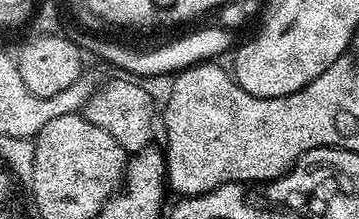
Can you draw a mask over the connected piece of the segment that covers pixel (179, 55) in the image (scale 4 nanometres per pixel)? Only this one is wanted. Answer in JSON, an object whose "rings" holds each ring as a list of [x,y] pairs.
{"rings":[[[216,24],[186,34],[160,48],[152,50],[136,50],[130,46],[90,34],[80,28],[67,29],[66,35],[75,45],[78,45],[82,52],[90,56],[92,54],[98,59],[124,71],[121,73],[136,78],[144,78],[140,76],[162,76],[164,74],[170,76],[180,72],[182,69],[189,68],[191,65],[213,61],[218,58],[216,56],[228,50],[230,52],[235,45],[235,33],[231,29]]]}

